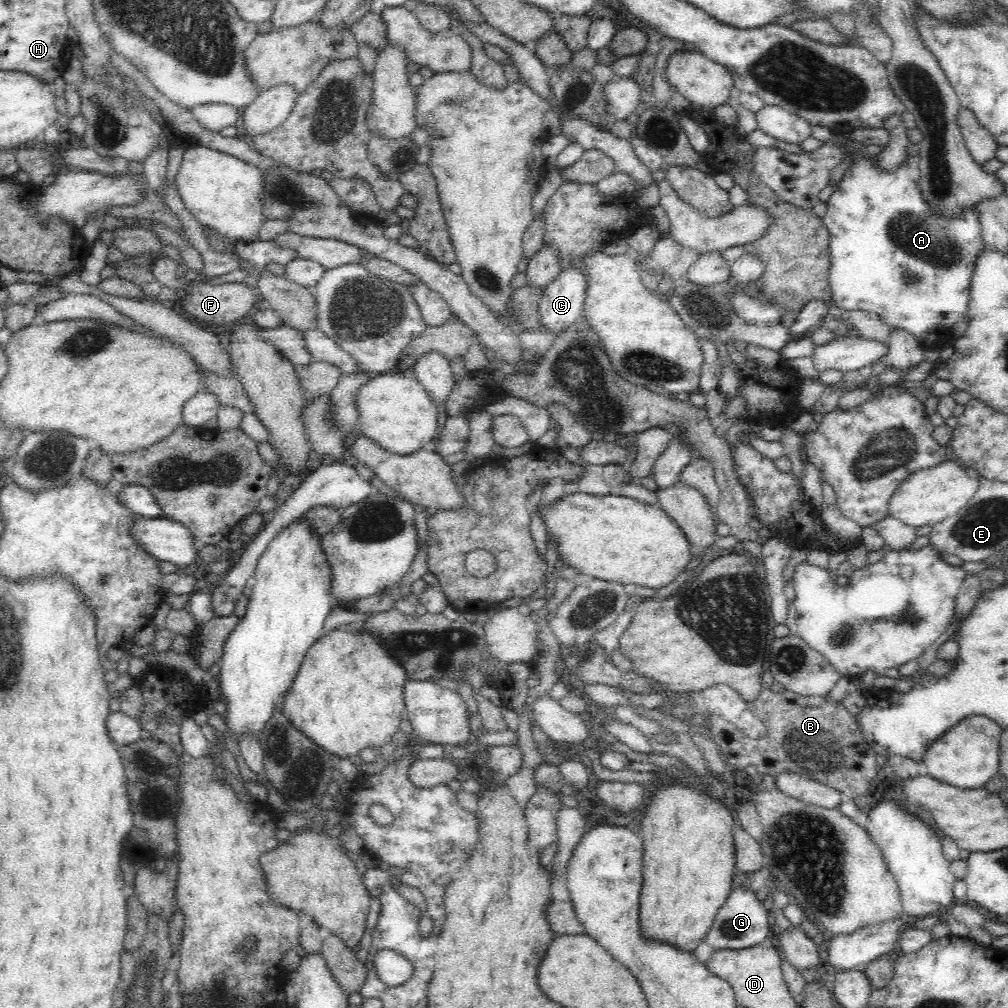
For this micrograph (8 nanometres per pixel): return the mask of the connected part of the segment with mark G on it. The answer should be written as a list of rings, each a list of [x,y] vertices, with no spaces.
[[[733,888],[722,908],[718,910],[714,924],[705,936],[705,941],[718,950],[738,950],[758,945],[767,936],[772,936],[772,933],[768,931],[768,918],[770,917],[769,906],[754,898],[754,893],[751,890]]]

